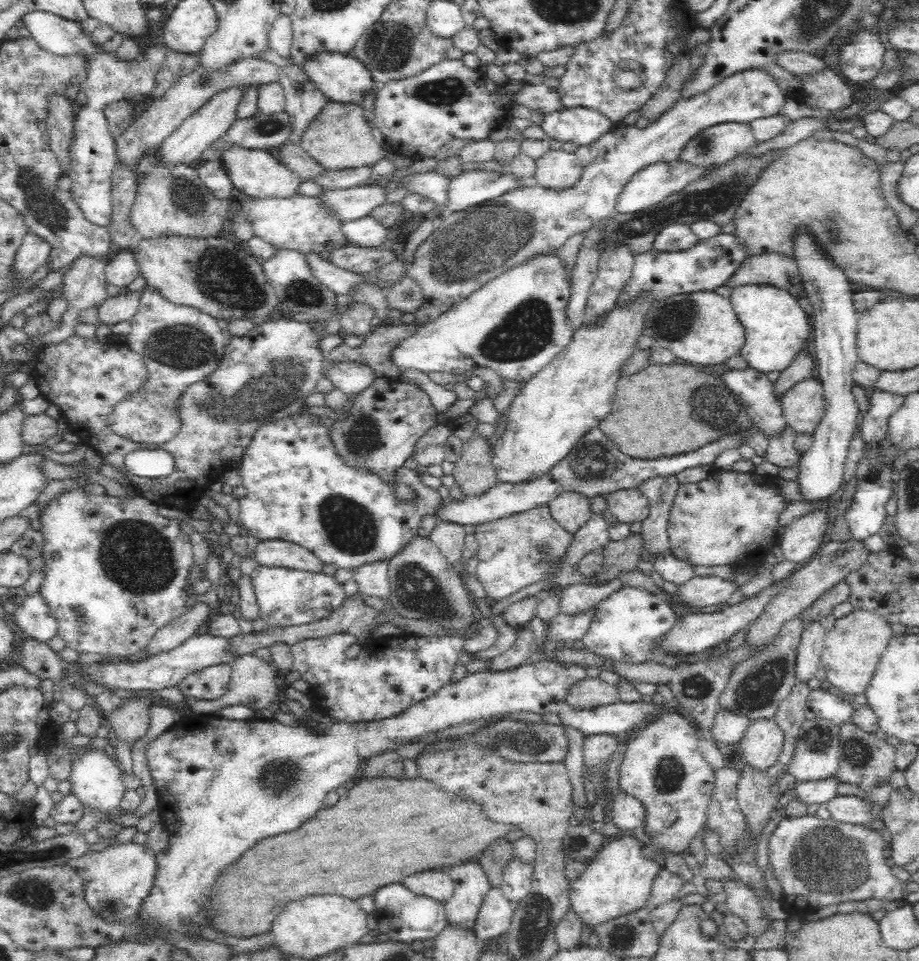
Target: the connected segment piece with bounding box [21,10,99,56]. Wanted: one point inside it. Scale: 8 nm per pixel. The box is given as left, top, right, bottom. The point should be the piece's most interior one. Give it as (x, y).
(54, 34)

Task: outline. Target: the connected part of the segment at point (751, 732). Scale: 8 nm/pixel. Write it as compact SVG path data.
M775 718L752 721L739 743L740 762L750 768L769 770L784 752L785 735Z

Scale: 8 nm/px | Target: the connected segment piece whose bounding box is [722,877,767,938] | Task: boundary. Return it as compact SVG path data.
M725 878L724 882L724 904L726 904L727 912L740 917L747 926L748 933L755 938L765 931L767 928L758 901L754 899L752 889L746 887L738 881L738 879Z

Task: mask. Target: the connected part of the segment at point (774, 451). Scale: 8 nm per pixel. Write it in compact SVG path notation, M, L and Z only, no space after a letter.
M788 426L780 428L778 432L768 434L769 449L764 459L782 468L796 466L798 458L800 458L800 455L792 447L796 436L797 432Z

